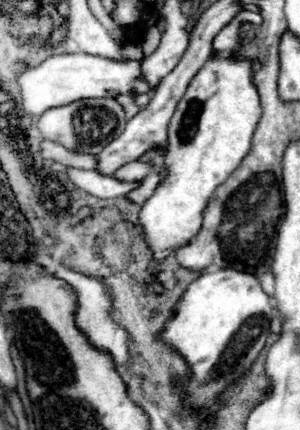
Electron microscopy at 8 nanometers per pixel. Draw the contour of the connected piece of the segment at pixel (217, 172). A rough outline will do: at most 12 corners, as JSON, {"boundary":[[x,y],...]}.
{"boundary":[[216,54],[168,124],[138,214],[154,260],[188,244],[260,120],[256,60]]}

